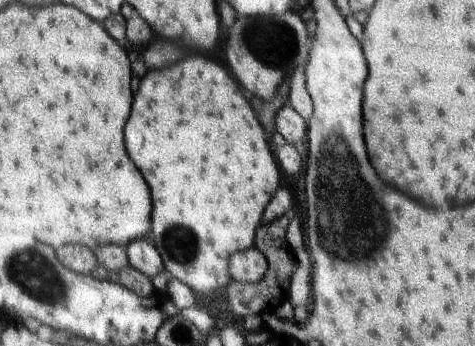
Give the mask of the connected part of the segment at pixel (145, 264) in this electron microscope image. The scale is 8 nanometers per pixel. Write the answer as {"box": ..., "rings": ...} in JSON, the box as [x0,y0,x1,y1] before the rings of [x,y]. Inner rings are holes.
{"box":[126,238,165,279],"rings":[[[150,238],[131,241],[129,245],[126,245],[126,248],[127,253],[130,254],[131,266],[142,271],[147,277],[152,279],[165,271],[161,256]]]}

